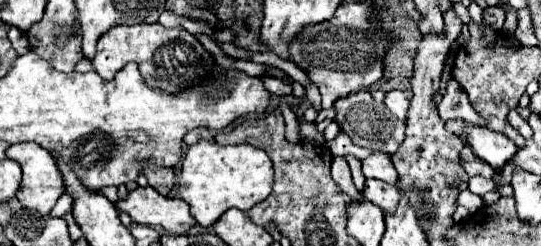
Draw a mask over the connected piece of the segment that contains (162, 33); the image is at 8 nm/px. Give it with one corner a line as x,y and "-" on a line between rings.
133,24
133,26
113,26
97,42
97,54
93,58
93,68
103,76
103,80
113,80
113,76
127,64
137,62
145,82
151,88
165,92
179,92
191,84
199,84
205,76
205,64
213,64
213,58
199,40
185,28
165,28
161,24

